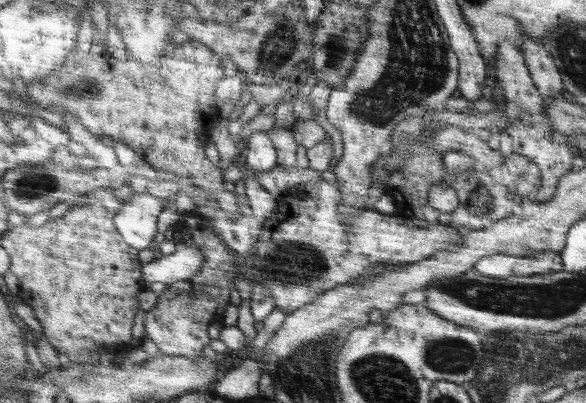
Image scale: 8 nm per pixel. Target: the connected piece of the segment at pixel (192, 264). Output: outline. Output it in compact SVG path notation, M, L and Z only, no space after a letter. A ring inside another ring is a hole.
M177 243L176 251L162 258L154 259L152 262L143 263L141 277L148 285L155 282L171 284L181 282L197 274L203 266L203 253L201 249L192 247L191 243Z

